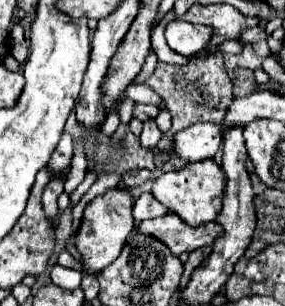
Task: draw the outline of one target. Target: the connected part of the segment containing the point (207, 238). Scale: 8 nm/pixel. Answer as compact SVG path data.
M167 213L151 221L141 221L137 223L137 229L159 237L171 249L173 255L181 255L183 251L191 253L193 249L213 245L213 241L219 235L223 235L223 229L219 229L215 221L203 223L199 227L191 227L183 223L183 219L179 219L179 215L175 213Z

